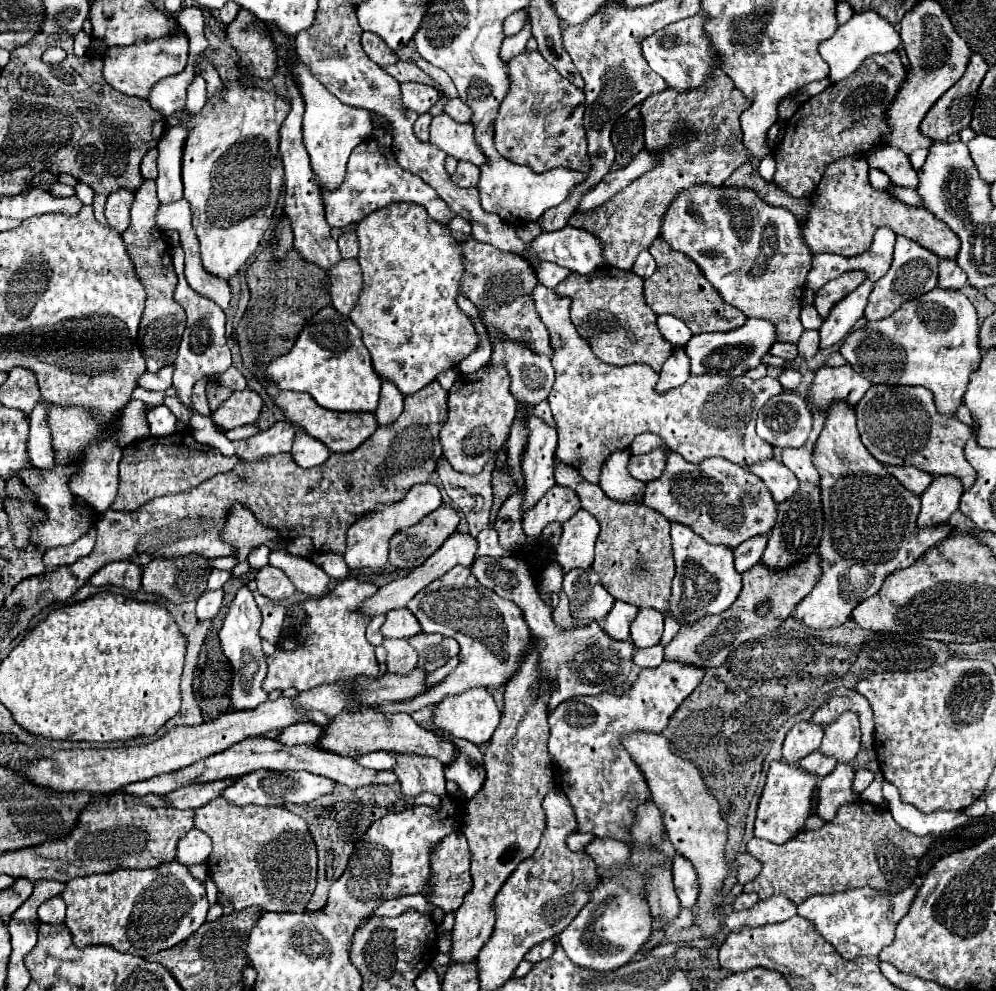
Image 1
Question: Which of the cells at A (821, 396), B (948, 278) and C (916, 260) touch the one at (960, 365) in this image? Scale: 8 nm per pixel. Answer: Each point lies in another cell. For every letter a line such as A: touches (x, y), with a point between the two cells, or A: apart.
A: touches (859, 373)
B: touches (948, 288)
C: touches (902, 304)

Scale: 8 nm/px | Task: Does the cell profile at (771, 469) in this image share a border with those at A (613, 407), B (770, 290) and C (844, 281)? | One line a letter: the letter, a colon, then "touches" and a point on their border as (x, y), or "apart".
A: touches (762, 460)
B: apart
C: apart

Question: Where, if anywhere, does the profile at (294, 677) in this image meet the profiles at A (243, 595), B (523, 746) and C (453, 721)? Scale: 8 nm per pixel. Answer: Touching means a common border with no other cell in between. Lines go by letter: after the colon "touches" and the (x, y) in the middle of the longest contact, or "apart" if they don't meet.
A: touches (264, 677)
B: apart
C: apart

